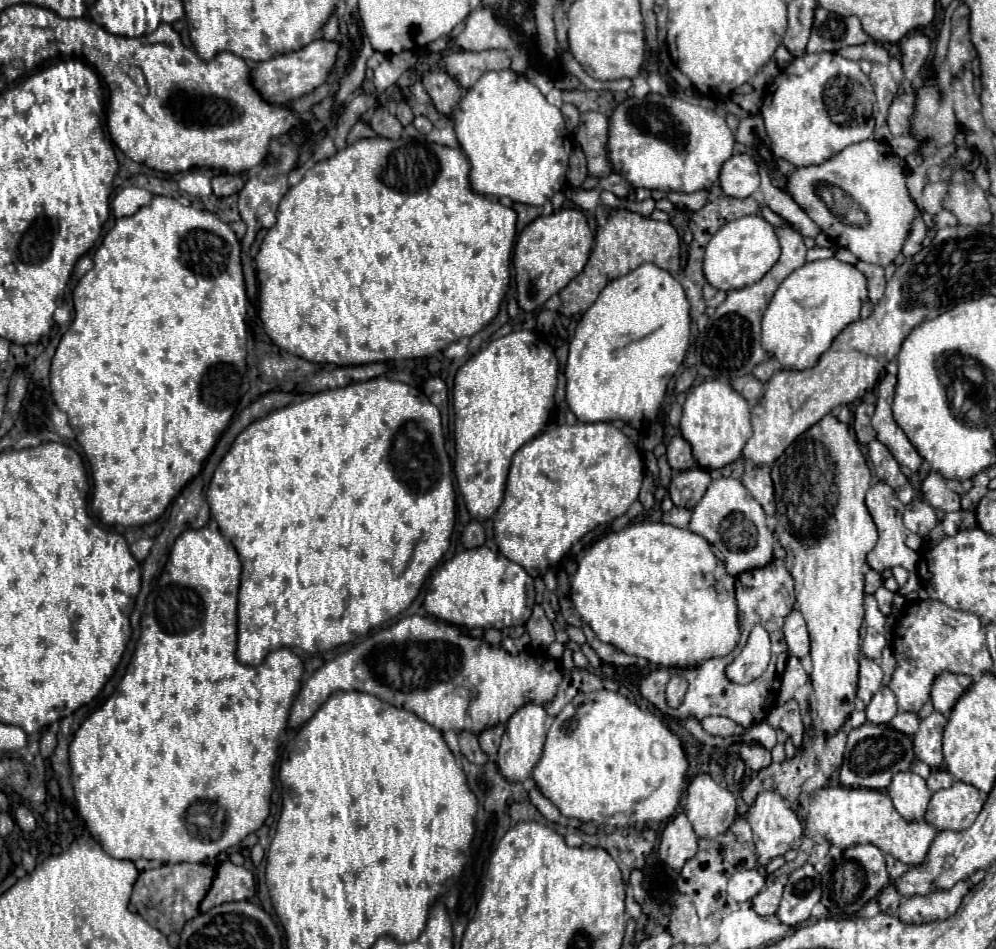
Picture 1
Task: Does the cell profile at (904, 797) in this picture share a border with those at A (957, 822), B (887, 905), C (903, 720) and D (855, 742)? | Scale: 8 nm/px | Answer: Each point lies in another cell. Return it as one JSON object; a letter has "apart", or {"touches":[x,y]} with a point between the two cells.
{"A":{"touches":[927,805]},"B":"apart","C":"apart","D":{"touches":[893,776]}}

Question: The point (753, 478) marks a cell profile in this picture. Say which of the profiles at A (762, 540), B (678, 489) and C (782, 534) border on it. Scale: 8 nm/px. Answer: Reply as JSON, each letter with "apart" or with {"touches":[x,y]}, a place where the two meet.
{"A":{"touches":[755,499]},"B":"apart","C":{"touches":[774,498]}}

